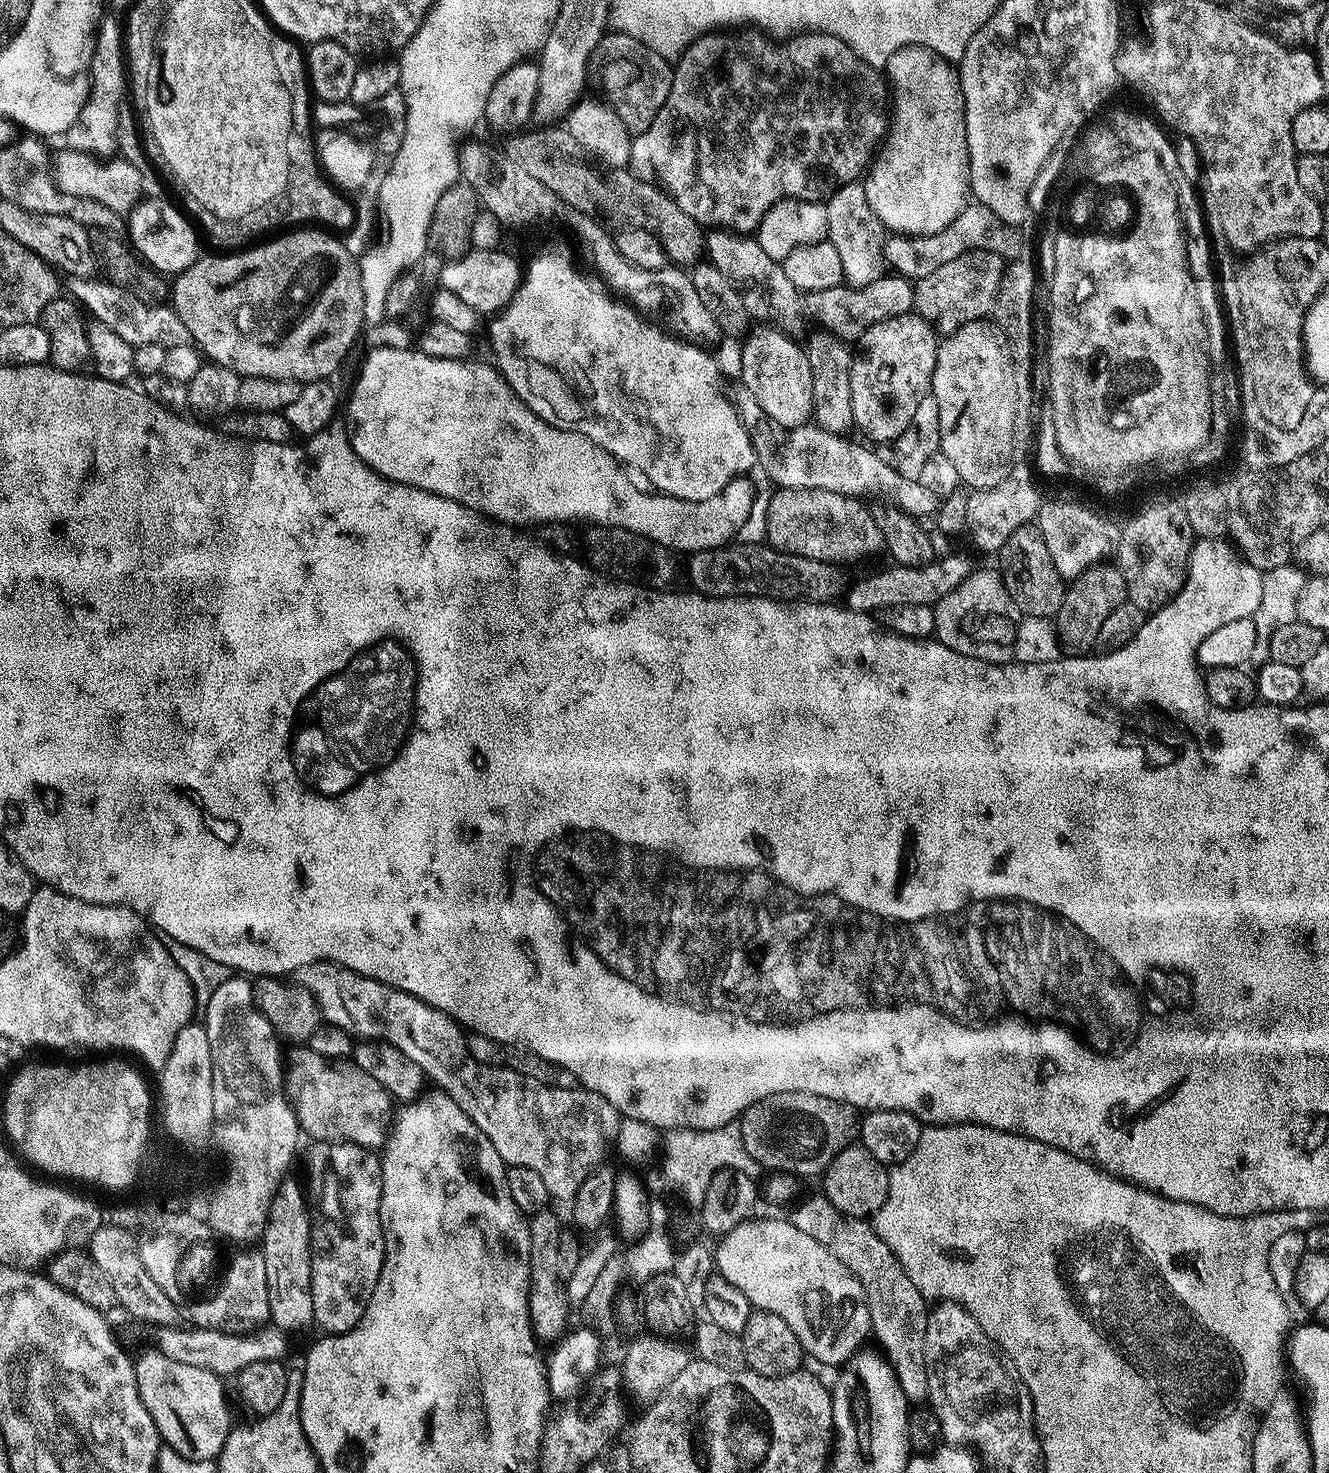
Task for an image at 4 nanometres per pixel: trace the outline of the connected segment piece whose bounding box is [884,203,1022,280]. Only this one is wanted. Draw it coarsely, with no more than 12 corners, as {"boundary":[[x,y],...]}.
{"boundary":[[968,205],[938,234],[892,234],[885,263],[917,280],[976,249],[1021,255],[1006,222]]}

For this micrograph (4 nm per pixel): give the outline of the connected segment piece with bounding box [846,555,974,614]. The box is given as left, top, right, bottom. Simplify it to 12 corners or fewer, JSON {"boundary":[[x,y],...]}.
{"boundary":[[964,556],[893,567],[846,592],[851,612],[934,606],[974,571]]}

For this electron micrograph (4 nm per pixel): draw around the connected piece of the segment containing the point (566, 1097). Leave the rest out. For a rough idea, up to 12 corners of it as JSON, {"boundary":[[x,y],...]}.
{"boundary":[[294,974],[327,1023],[406,1054],[553,1201],[622,1117],[583,1086],[481,1066],[465,1029],[372,976]]}

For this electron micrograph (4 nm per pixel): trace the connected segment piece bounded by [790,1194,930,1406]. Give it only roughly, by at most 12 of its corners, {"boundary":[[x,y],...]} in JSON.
{"boundary":[[823,1194],[790,1213],[858,1278],[909,1405],[928,1399],[929,1301],[867,1219]]}

